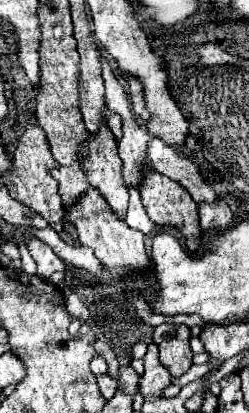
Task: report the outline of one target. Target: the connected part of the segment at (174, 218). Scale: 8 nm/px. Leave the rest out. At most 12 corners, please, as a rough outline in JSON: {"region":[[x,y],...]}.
{"region":[[142,166],[140,196],[154,224],[176,226],[198,250],[198,208],[186,188]]}

